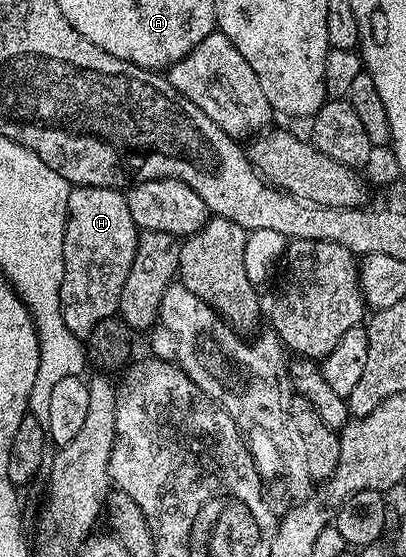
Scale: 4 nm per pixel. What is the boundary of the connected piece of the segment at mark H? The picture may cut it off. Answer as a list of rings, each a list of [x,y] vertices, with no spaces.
[[[72,186],[68,191],[68,219],[64,229],[62,288],[60,307],[66,328],[81,340],[87,339],[97,324],[115,315],[120,308],[122,284],[130,276],[140,231],[130,216],[127,197],[110,186]]]

